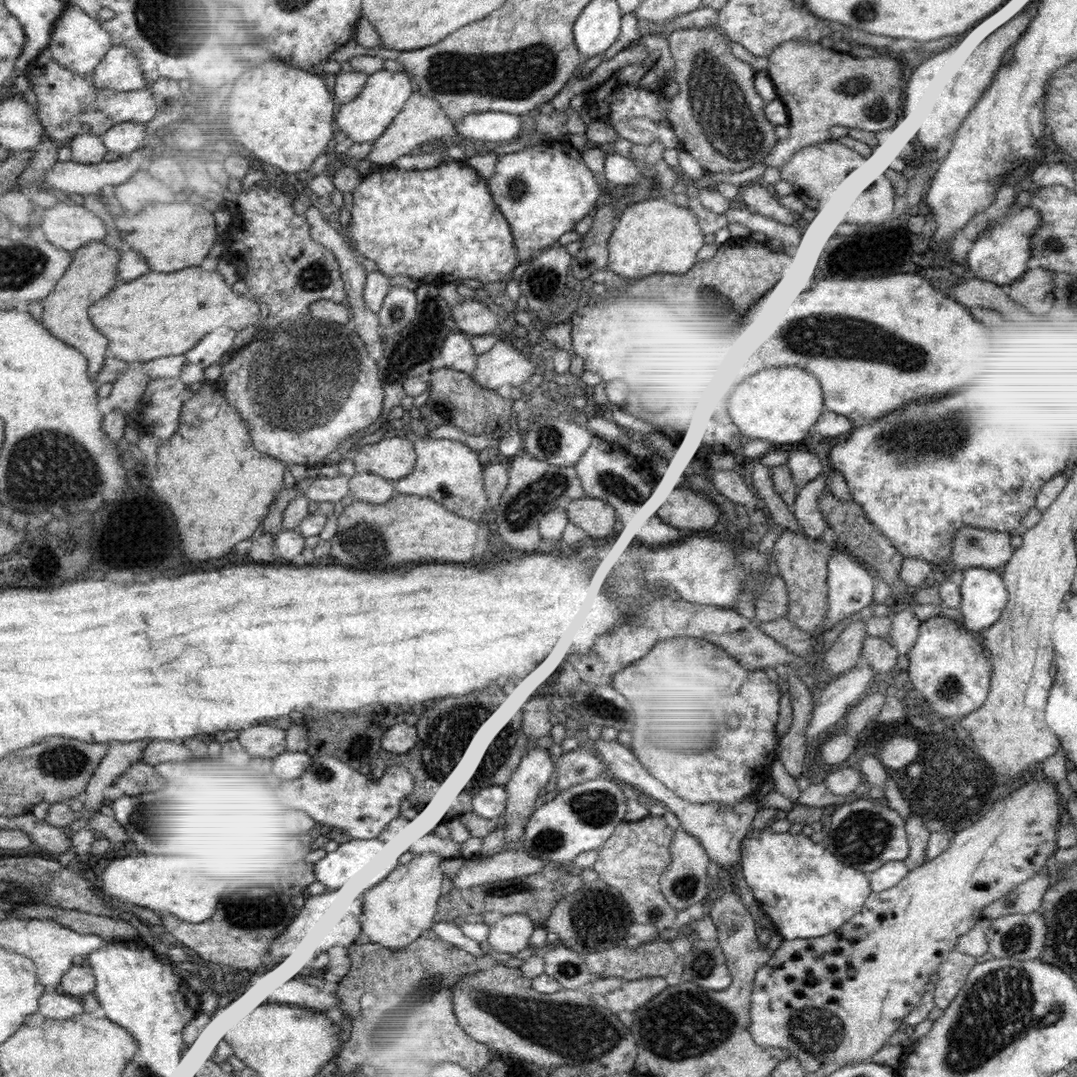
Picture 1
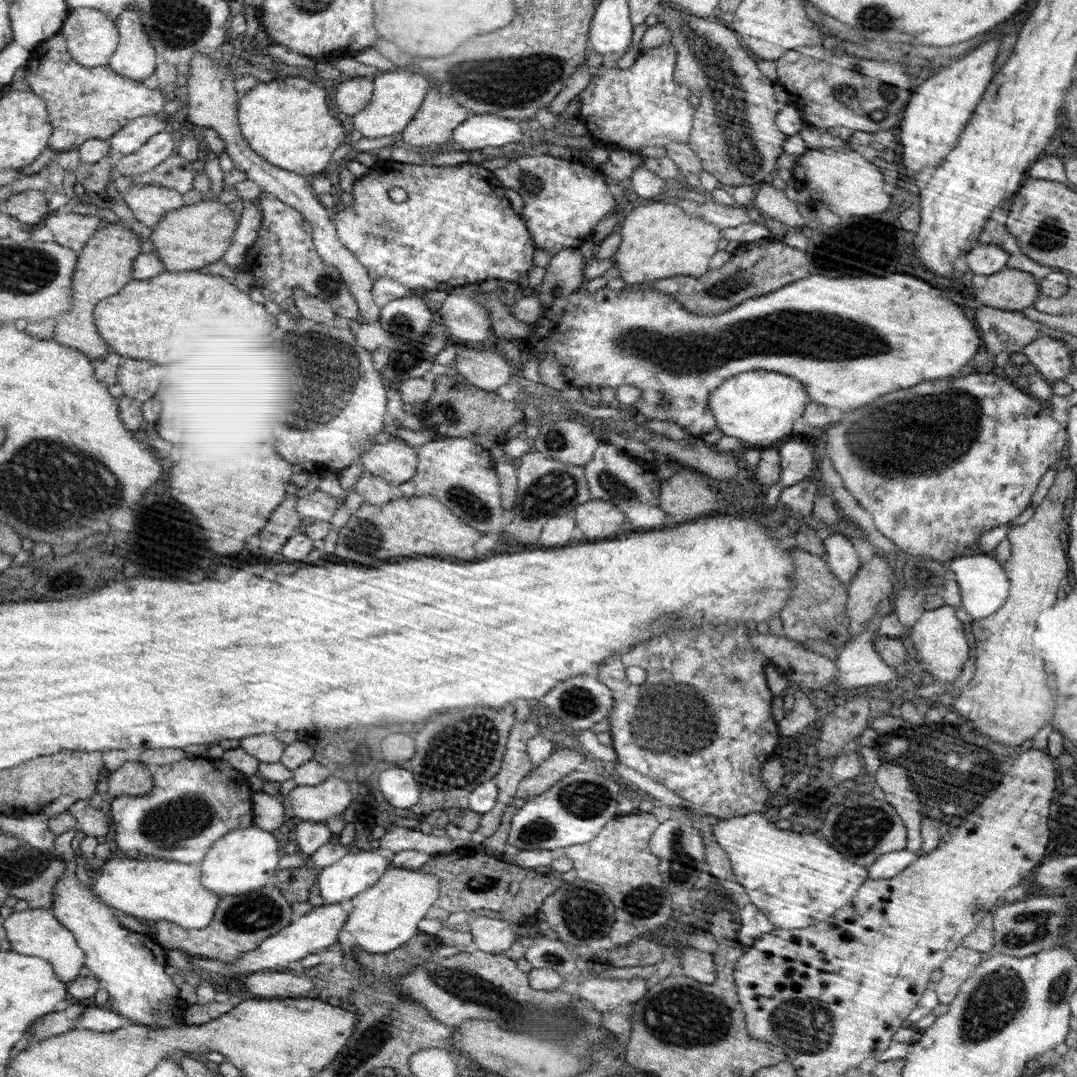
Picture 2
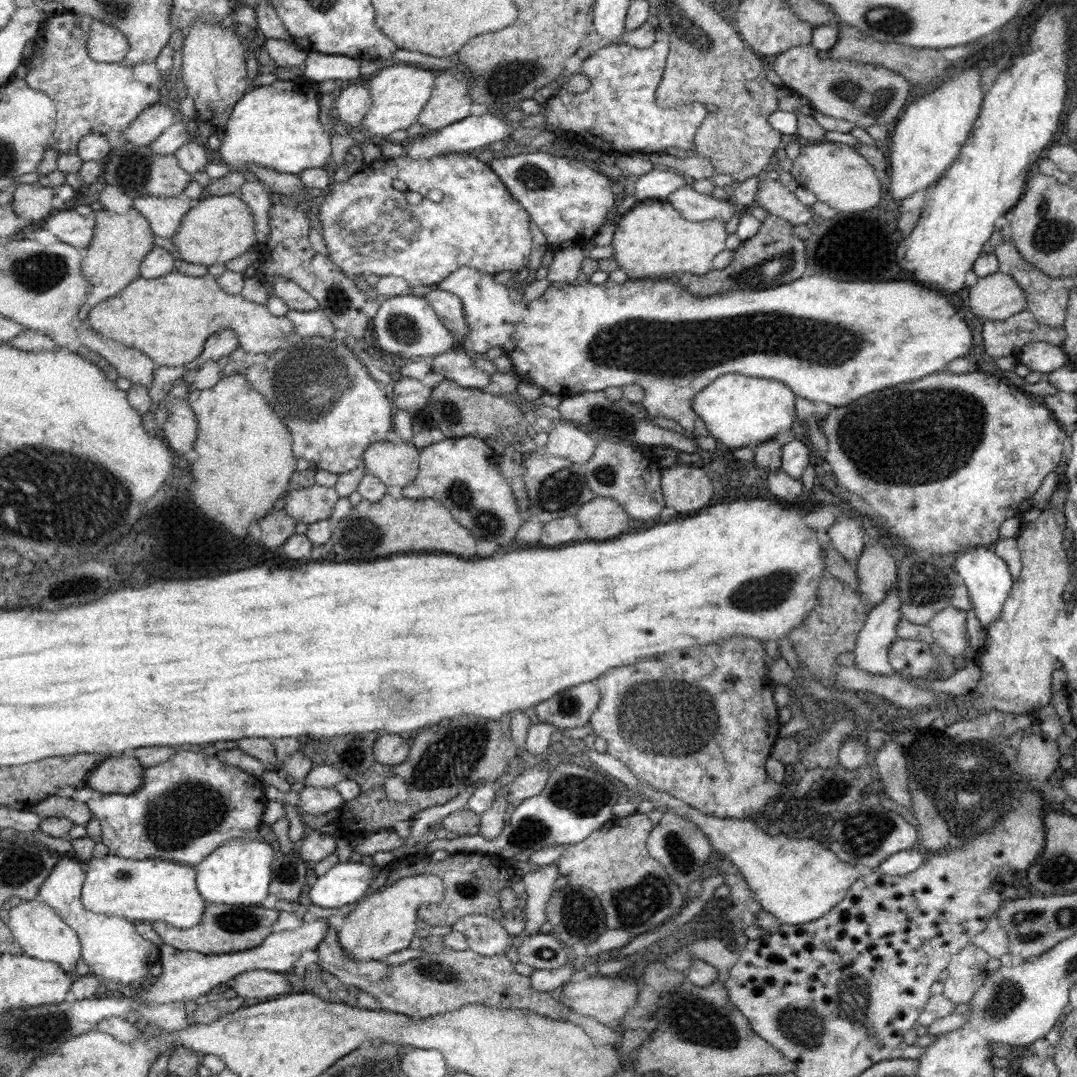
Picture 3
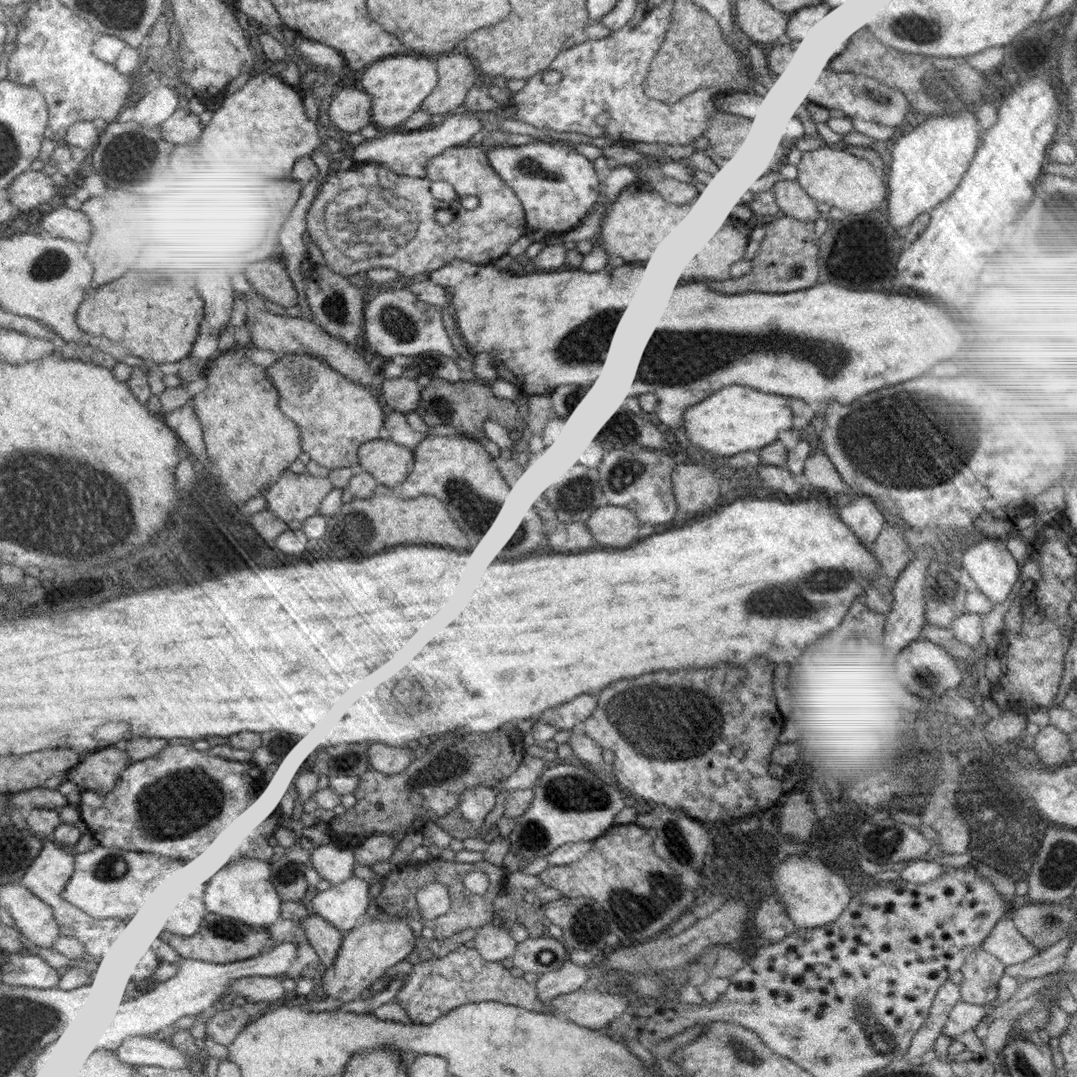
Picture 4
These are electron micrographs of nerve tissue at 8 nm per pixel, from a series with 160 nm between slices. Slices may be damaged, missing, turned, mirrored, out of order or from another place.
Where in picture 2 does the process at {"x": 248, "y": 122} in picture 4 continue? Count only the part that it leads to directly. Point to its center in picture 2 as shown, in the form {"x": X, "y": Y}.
{"x": 288, "y": 122}

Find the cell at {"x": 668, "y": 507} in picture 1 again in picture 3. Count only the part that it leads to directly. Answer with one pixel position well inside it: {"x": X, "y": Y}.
{"x": 686, "y": 489}

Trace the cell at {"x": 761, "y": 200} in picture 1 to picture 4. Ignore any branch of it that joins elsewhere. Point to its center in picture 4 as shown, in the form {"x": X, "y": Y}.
{"x": 792, "y": 201}

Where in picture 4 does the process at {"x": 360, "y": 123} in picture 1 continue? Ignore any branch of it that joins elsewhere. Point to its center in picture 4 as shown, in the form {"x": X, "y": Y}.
{"x": 400, "y": 86}

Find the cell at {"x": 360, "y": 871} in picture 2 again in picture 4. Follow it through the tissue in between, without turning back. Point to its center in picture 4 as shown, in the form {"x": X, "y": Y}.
{"x": 347, "y": 906}

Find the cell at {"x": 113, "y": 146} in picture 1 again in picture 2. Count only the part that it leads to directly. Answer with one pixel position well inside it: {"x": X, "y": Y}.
{"x": 131, "y": 140}

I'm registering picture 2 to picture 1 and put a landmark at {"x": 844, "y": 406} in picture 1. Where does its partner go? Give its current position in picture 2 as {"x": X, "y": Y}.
{"x": 837, "y": 401}

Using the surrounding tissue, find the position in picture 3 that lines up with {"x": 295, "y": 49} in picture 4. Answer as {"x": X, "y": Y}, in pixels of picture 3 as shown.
{"x": 301, "y": 54}

